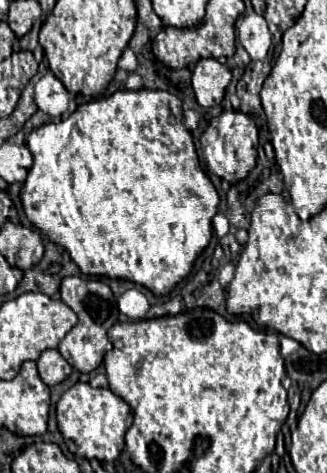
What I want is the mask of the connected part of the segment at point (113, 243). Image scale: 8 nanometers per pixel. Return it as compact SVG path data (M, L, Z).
M139 89L139 91L115 91L113 95L105 99L95 99L85 105L79 105L75 113L69 115L69 119L59 121L59 123L47 123L37 129L33 129L27 137L27 147L33 155L33 165L29 169L29 175L23 183L21 189L21 203L25 209L27 219L32 225L49 241L63 245L71 259L79 265L81 273L85 275L97 275L97 277L109 277L109 279L127 279L133 283L139 283L147 287L153 295L163 297L167 295L183 277L189 275L193 261L197 255L209 245L211 241L211 219L217 213L219 205L219 195L211 183L211 179L203 173L199 165L199 157L195 151L192 133L189 133L183 125L183 111L181 111L181 101L171 95L169 91L149 91L149 89Z

